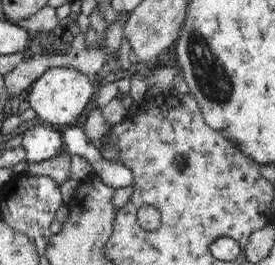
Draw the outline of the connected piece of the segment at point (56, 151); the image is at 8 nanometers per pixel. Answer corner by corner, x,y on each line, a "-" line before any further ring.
30,121
23,127
22,146
27,152
28,162
40,162
62,156
67,152
60,128

